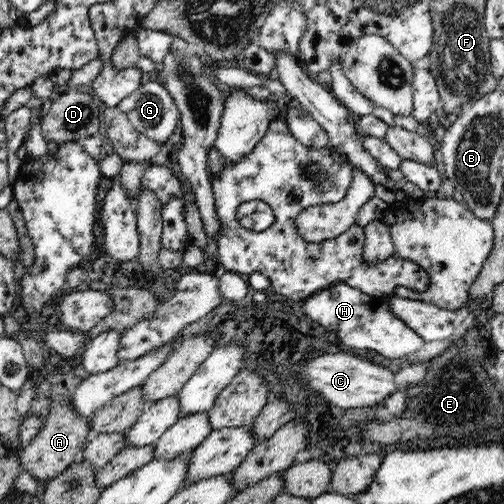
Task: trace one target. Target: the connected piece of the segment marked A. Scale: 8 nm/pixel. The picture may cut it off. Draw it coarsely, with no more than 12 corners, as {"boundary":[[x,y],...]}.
{"boundary":[[55,402],[39,434],[16,452],[38,484],[79,460],[89,420]]}

